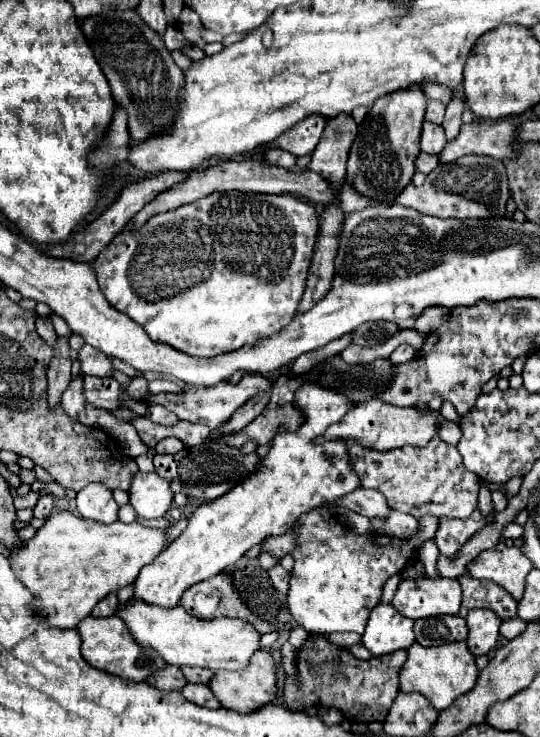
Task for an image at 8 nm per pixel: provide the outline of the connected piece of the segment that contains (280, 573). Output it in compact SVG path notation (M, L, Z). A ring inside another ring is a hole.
M276 563L272 569L268 569L268 575L270 575L270 579L272 579L272 583L282 591L282 593L286 593L288 591L288 581L290 581L290 573L280 565L280 563Z

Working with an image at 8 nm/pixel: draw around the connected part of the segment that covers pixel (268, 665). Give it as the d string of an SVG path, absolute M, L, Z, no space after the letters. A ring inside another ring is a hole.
M258 649L256 655L252 655L252 659L248 661L248 667L244 667L244 671L218 671L212 677L212 683L208 683L208 687L212 687L212 693L216 695L216 699L220 699L222 707L236 709L242 713L254 711L266 703L272 703L276 697L274 659L268 651Z

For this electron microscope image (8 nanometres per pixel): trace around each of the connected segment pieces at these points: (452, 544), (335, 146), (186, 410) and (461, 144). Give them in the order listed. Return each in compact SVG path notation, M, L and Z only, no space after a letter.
M476 509L468 519L440 519L434 543L442 555L450 557L484 525L486 517L480 513L480 509Z
M338 115L336 119L330 119L326 123L320 143L312 153L312 161L308 169L324 175L334 185L342 183L346 175L348 151L356 137L356 131L358 127L350 119L350 115Z
M244 375L238 383L224 379L224 383L216 383L216 387L188 387L186 383L180 393L148 393L148 399L142 399L142 401L146 405L162 403L168 411L176 413L178 419L184 419L190 423L202 423L210 429L220 429L234 415L234 411L240 409L248 399L270 389L272 389L272 383L262 375Z
M474 121L460 129L460 135L446 143L440 161L452 163L464 155L488 155L492 159L506 159L514 155L514 121Z

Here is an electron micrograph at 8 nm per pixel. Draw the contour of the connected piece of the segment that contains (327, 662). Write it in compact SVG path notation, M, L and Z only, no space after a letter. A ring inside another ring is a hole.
M314 635L314 643L306 641L304 647L296 655L296 677L292 679L286 675L284 683L284 701L290 711L302 711L302 707L336 707L340 709L348 721L384 721L390 705L394 703L398 695L398 671L406 661L406 651L394 651L392 655L382 655L382 657L372 657L370 661L362 661L350 653L350 649L338 647L330 643L328 637L324 635Z

